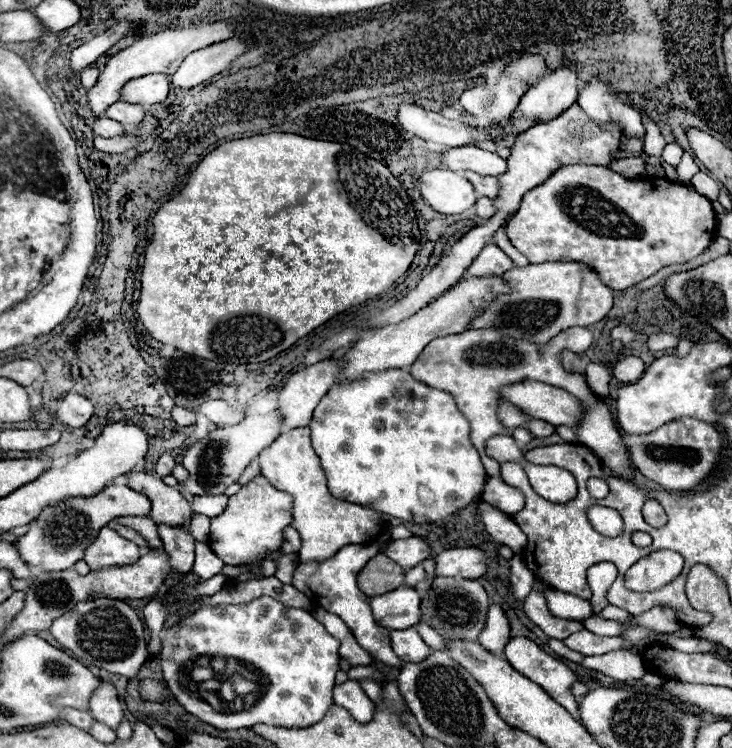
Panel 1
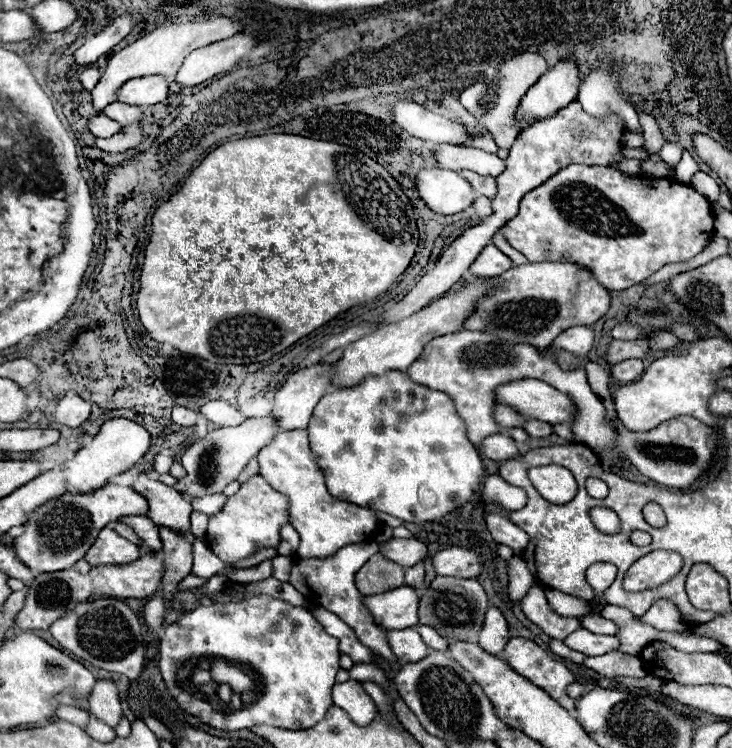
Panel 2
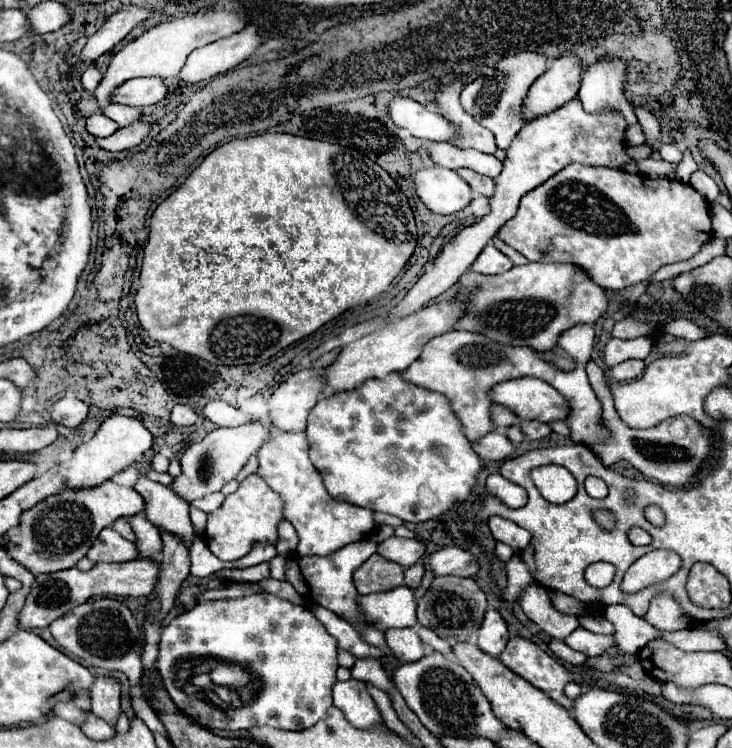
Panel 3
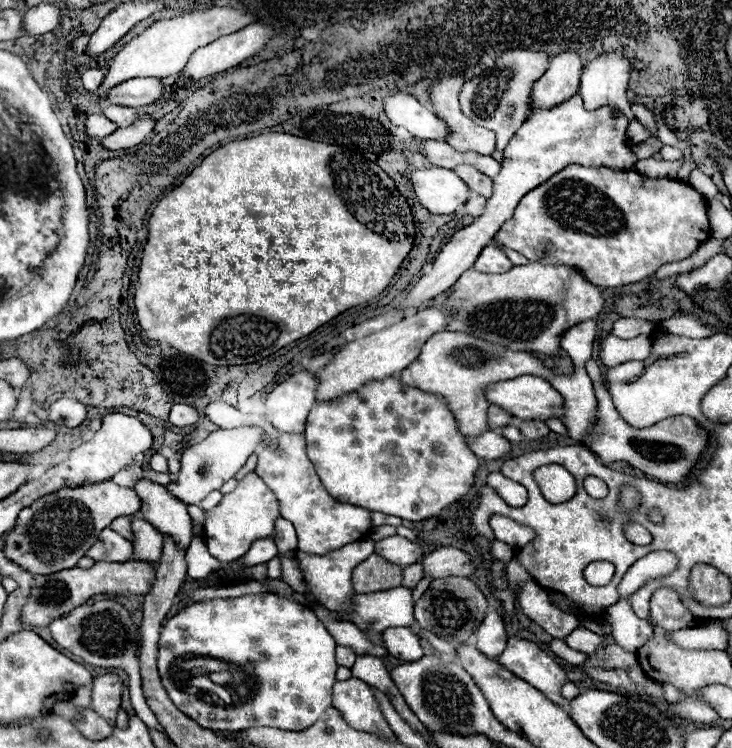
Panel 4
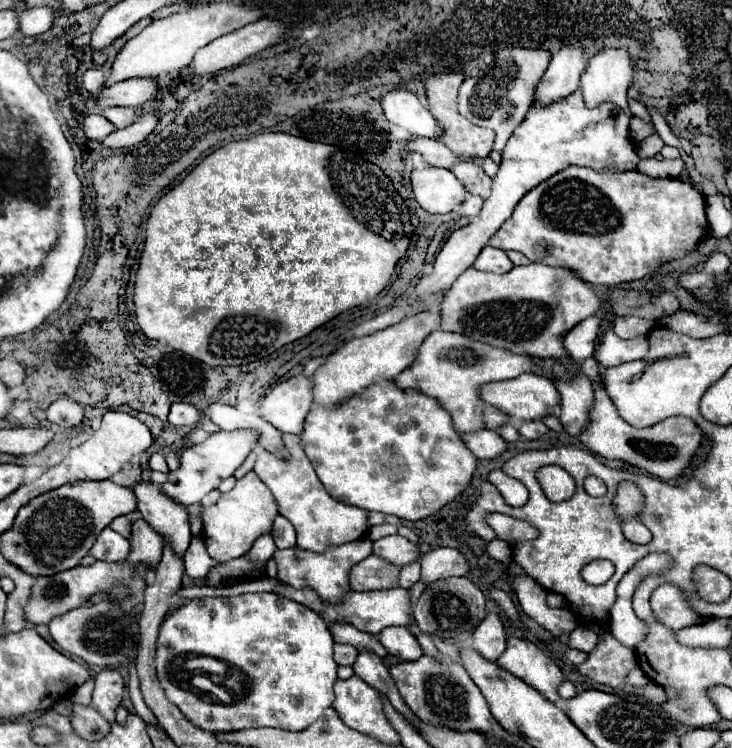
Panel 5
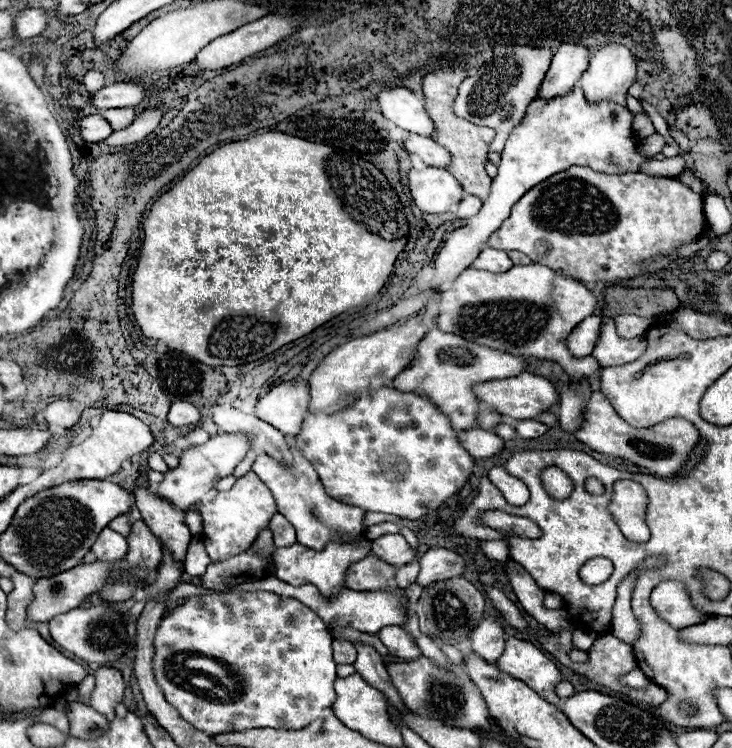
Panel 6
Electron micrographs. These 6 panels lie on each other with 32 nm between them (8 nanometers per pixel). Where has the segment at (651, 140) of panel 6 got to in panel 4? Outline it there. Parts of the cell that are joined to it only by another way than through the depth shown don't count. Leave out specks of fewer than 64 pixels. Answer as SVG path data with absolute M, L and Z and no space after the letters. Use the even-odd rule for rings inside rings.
M652 137L638 145L632 146L631 151L637 158L647 159L652 157L654 153L659 152L662 146L663 144L658 137Z

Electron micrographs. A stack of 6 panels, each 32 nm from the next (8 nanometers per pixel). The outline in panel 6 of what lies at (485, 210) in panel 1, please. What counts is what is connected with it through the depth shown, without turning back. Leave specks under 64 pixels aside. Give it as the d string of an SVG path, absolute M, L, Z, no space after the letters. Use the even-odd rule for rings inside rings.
M466 194L464 200L462 200L460 206L458 206L456 216L458 216L458 218L470 218L470 216L476 216L476 212L480 212L480 208L482 208L482 200L476 198L476 196Z

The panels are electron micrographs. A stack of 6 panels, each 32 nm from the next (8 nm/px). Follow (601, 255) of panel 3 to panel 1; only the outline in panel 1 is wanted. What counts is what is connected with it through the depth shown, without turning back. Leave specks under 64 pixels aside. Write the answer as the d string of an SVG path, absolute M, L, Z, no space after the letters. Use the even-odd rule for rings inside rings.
M570 164L558 168L548 180L524 194L518 212L506 226L506 234L532 264L584 262L600 272L600 278L608 288L624 290L666 266L684 264L702 254L716 236L716 214L708 198L666 178L630 180L606 166Z

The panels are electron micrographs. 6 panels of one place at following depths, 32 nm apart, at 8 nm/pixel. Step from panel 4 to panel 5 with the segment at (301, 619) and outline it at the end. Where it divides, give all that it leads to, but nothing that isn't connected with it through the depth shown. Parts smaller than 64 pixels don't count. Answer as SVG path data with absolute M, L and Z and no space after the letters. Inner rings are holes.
M272 592L258 594L242 594L242 596L218 596L192 600L190 604L176 610L162 622L158 634L158 652L156 652L156 672L162 688L166 690L168 700L180 708L180 712L194 722L198 728L208 732L236 732L244 728L280 728L280 730L304 730L312 722L316 722L326 708L334 702L334 682L336 682L334 662L334 638L328 632L326 622L312 612L310 608L288 600L284 596L276 596ZM194 648L218 648L218 660L224 660L246 676L248 696L236 704L208 704L198 698L198 692L190 686L190 670L186 670L184 662L196 658L200 654Z

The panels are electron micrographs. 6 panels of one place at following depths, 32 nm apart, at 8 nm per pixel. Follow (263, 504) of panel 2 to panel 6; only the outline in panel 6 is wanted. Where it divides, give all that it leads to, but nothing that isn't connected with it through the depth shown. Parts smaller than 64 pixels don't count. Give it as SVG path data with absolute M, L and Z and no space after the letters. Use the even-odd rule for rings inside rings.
M254 472L244 474L236 480L232 490L220 492L214 502L200 506L200 514L204 520L204 546L208 556L214 562L218 562L248 550L258 538L258 534L270 528L270 520L276 512L276 502L272 498L272 492L264 486L264 482Z

